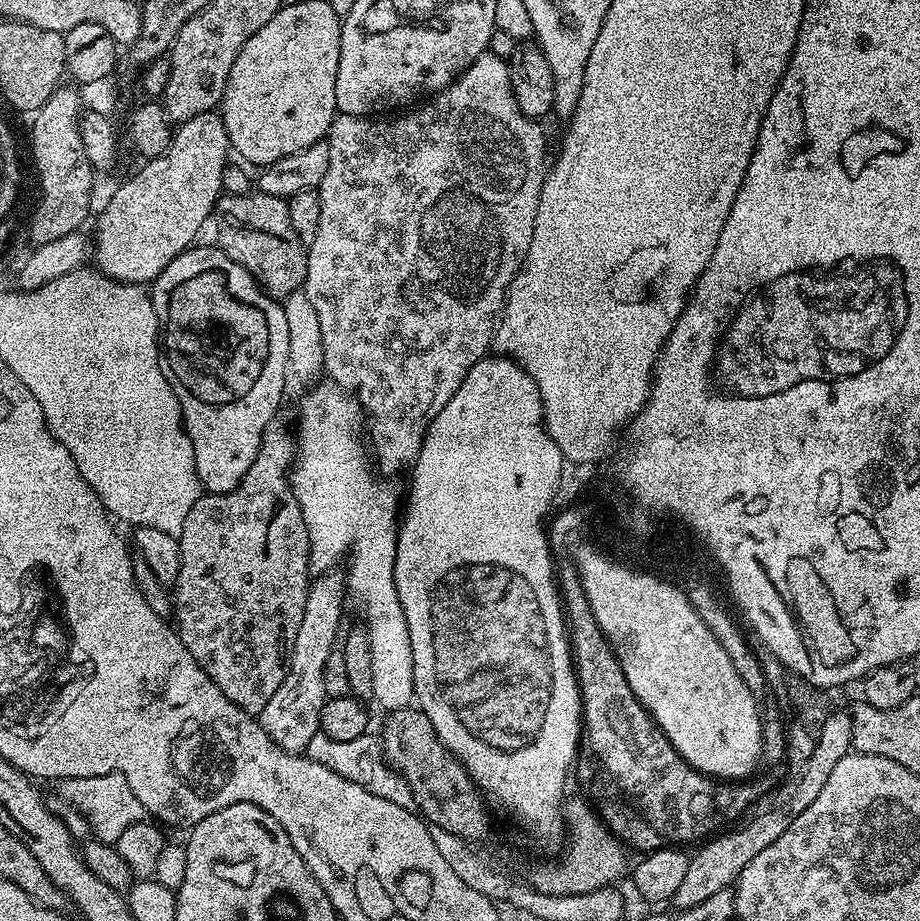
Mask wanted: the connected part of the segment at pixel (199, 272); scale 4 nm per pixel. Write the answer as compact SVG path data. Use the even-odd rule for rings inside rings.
M193 246L188 251L178 254L166 270L150 285L152 293L152 305L154 314L158 318L160 327L160 365L162 374L166 374L166 382L174 390L174 394L180 403L180 413L184 415L184 428L188 432L188 437L194 450L194 462L196 463L196 473L200 479L203 491L211 494L214 492L229 492L234 490L242 482L246 470L256 461L256 456L260 453L260 443L264 441L264 431L274 418L277 412L281 411L280 399L284 396L284 380L286 384L286 373L288 372L288 351L290 350L290 334L286 334L286 314L283 303L277 302L269 296L250 273L238 262L231 260L225 252L221 252L215 246L200 248Z

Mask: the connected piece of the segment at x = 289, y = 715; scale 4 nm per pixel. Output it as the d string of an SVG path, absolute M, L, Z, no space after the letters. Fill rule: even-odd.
M329 570L309 583L306 606L302 610L302 626L298 626L298 638L294 638L292 656L288 659L288 673L258 717L268 737L286 752L303 753L310 740L320 732L320 715L324 701L329 699L326 685L322 683L322 673L326 658L330 658L337 647L342 632L340 619L344 616L344 604L346 576L343 571Z

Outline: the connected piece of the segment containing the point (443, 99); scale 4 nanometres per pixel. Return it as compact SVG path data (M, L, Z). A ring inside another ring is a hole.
M483 52L447 88L435 93L430 102L416 106L421 108L401 111L393 115L396 116L393 120L340 114L333 120L326 137L330 166L326 166L326 178L322 178L318 189L322 218L318 222L318 234L314 242L307 245L308 273L302 290L318 313L318 330L322 330L324 372L327 379L344 389L345 393L355 396L366 413L366 432L367 435L368 432L372 435L370 456L381 473L396 472L404 467L407 469L415 461L424 445L428 427L432 425L434 418L438 418L442 406L446 406L446 402L454 398L468 371L489 355L512 279L523 266L530 250L530 238L534 238L534 218L538 218L538 198L546 175L544 132L536 125L539 123L533 117L524 116L522 110L518 110L510 82L508 60L495 56L494 52Z

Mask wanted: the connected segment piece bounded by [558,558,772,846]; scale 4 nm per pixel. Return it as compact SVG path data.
M568 558L561 564L559 561L558 591L562 597L572 659L580 656L580 663L574 666L576 678L584 676L580 703L588 700L588 714L582 722L588 725L588 732L592 732L592 744L596 744L600 760L612 768L612 776L628 788L628 796L644 808L644 816L648 816L673 845L688 846L684 844L692 844L695 840L704 842L735 825L739 821L736 819L763 792L771 790L771 778L757 775L743 782L725 782L690 766L682 754L674 750L642 702L638 702L634 690L630 690L630 682L626 682L626 674L622 674L622 666L594 618L594 610L590 610L575 559Z

